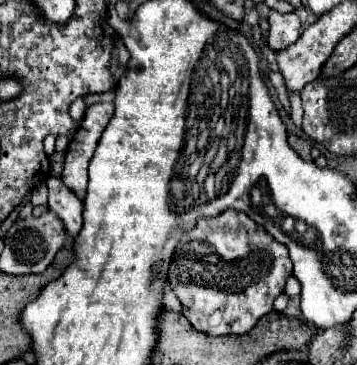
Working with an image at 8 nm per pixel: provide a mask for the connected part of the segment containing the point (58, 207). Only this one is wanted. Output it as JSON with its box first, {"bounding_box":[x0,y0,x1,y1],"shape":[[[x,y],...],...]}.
{"bounding_box":[46,177,84,239],"shape":[[[50,177],[46,185],[48,185],[48,207],[64,221],[68,235],[76,239],[82,229],[82,209],[84,209],[82,201],[74,197],[74,193],[70,193],[70,189],[66,189],[58,177]]]}

